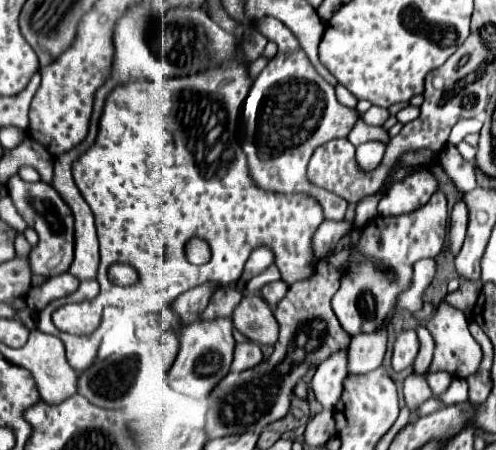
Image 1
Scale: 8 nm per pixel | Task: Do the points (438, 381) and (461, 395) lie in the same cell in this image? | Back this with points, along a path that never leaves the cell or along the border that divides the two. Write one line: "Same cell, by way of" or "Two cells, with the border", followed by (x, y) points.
Two cells, with the border (437, 396), (441, 395), (442, 393), (444, 393), (444, 391), (446, 391), (446, 389), (448, 389), (454, 377)

